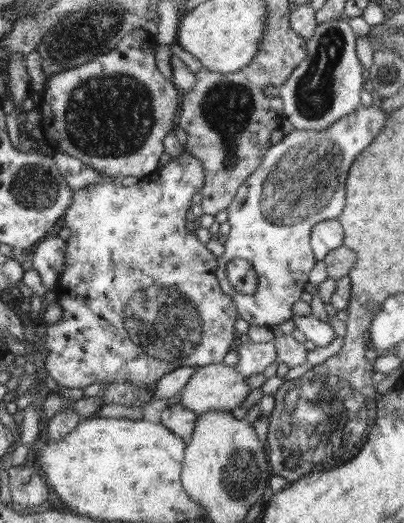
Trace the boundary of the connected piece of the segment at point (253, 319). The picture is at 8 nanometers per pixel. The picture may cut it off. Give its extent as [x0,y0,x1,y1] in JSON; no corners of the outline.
[216,102,385,328]

